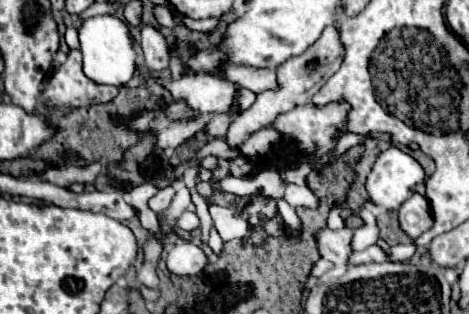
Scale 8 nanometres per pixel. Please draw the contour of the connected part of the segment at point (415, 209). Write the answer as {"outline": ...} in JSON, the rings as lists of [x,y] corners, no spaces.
{"outline":[[[413,192],[411,198],[407,198],[399,208],[399,224],[411,238],[417,238],[429,230],[433,226],[433,218],[427,198]]]}

